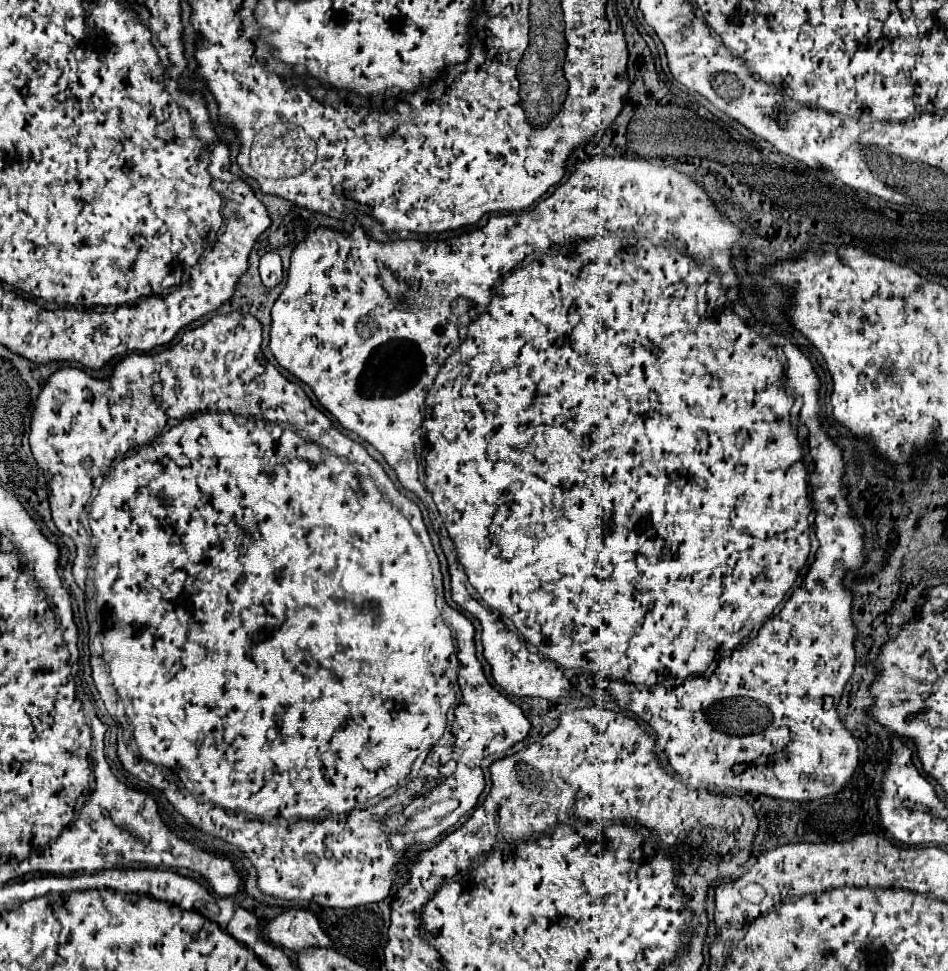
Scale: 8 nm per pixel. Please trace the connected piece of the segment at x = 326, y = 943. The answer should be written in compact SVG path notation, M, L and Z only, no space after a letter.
M290 909L280 913L268 923L266 939L296 953L312 947L334 949L332 939L326 935L320 921L310 911Z

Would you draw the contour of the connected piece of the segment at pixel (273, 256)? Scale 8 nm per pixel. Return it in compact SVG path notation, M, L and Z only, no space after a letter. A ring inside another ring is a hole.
M266 253L262 255L259 262L259 273L261 278L266 278L266 286L273 287L283 279L283 264L278 253Z

